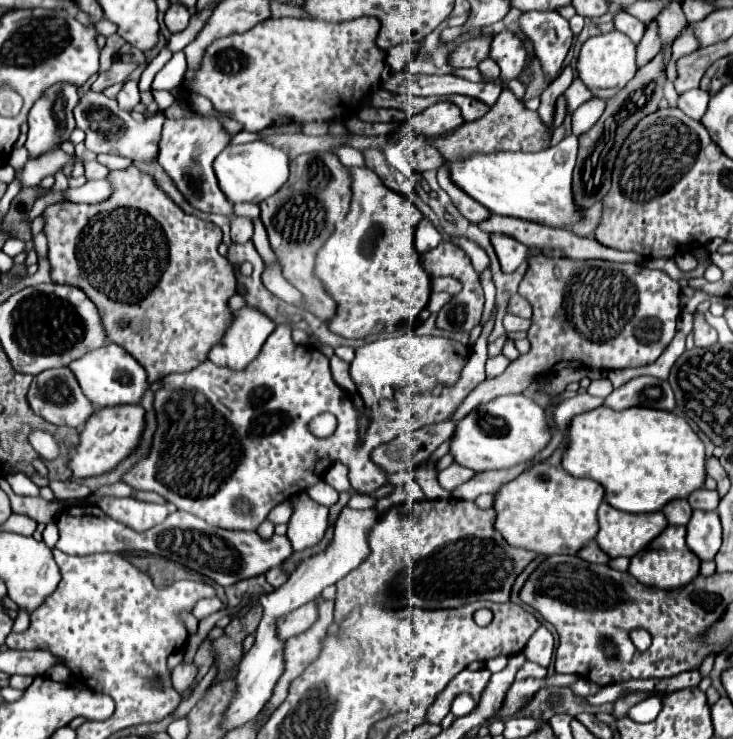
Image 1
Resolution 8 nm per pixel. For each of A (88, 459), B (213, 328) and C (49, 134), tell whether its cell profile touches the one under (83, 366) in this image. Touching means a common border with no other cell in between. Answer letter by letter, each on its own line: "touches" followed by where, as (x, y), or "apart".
A: touches (117, 404)
B: touches (133, 357)
C: apart

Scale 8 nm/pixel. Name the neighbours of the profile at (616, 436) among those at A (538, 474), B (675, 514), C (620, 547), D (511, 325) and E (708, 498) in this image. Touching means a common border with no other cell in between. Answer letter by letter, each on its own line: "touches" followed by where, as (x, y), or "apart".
A: touches (585, 477)
B: touches (671, 500)
C: touches (629, 511)
D: apart
E: touches (693, 490)

